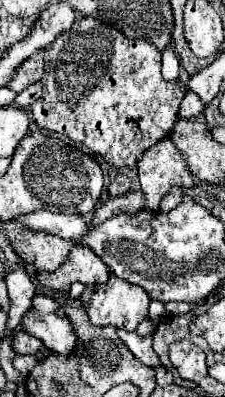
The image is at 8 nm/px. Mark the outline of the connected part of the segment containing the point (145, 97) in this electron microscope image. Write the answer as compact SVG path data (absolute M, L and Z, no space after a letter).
M88 17L76 19L76 23L72 25L72 29L64 31L54 43L50 43L44 49L44 63L46 63L46 73L44 73L44 79L40 79L42 85L44 85L44 93L32 105L32 117L34 117L34 121L36 123L42 123L42 129L50 129L50 131L56 131L56 133L64 133L72 141L78 141L78 143L90 147L90 153L104 157L114 167L136 167L138 159L142 157L142 153L148 147L152 147L154 143L162 141L164 137L168 137L170 131L172 131L172 127L174 127L174 123L176 123L176 119L178 119L180 101L186 95L186 87L182 87L182 83L178 83L178 81L164 81L162 79L162 73L160 73L162 53L156 51L156 47L152 47L152 43L144 43L144 39L142 41L140 39L128 39L126 35L120 35L120 31L112 31L104 23L96 23L96 19L88 19Z

